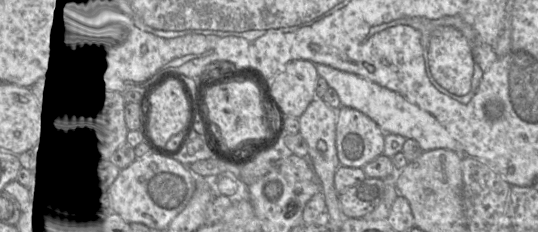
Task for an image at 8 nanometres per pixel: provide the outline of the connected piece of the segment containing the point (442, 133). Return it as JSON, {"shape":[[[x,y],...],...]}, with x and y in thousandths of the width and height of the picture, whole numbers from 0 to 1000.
{"shape":[[[587,276],[591,323],[602,336],[619,379],[634,440],[634,457],[662,470],[701,530],[714,573],[742,578],[755,599],[773,603],[788,651],[833,642],[864,672],[859,629],[831,556],[797,483],[762,444],[747,409],[710,375],[664,319],[626,297],[612,276]]]}

